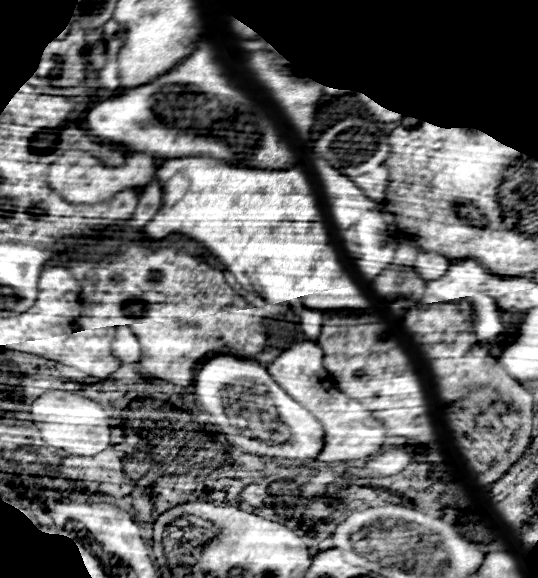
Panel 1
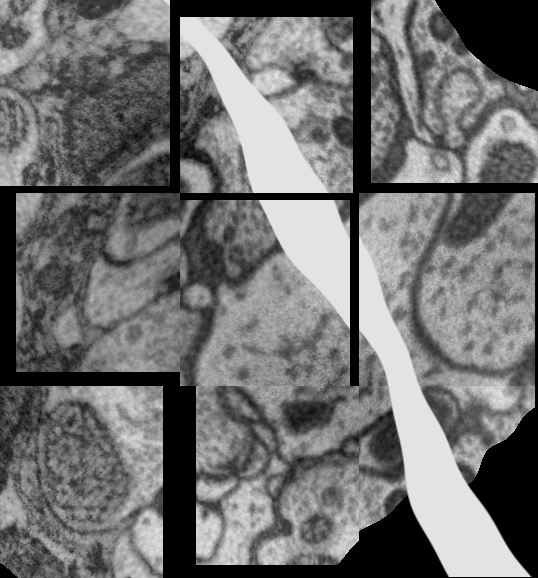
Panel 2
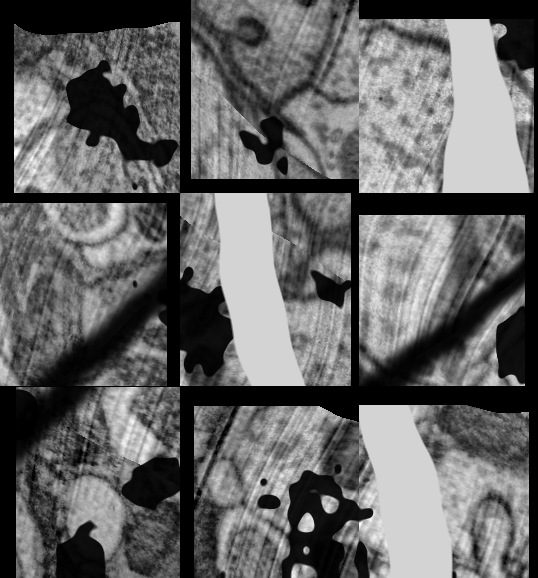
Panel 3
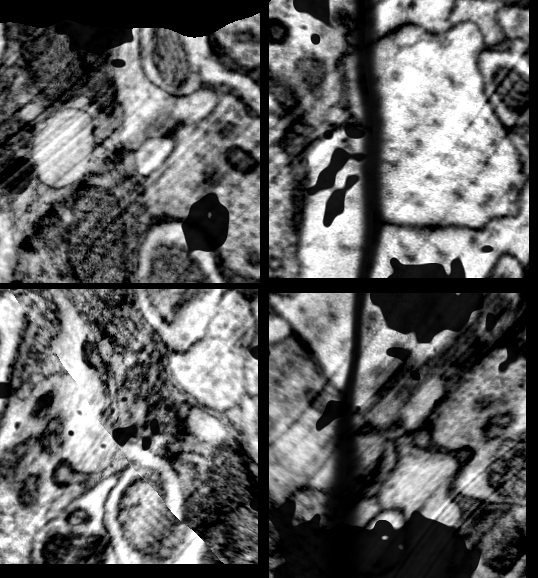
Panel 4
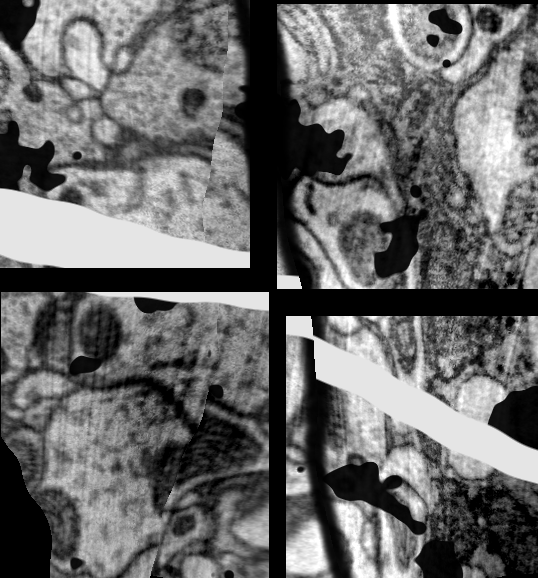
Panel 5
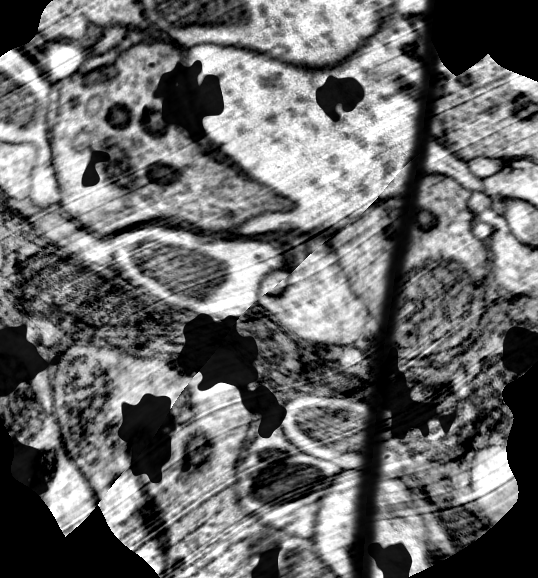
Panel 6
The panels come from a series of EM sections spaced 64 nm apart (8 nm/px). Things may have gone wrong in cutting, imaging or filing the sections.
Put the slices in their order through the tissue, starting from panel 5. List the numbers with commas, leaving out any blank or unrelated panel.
5, 3, 6, 4, 2, 1

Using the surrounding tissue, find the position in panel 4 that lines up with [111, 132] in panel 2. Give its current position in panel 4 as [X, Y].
[109, 269]

